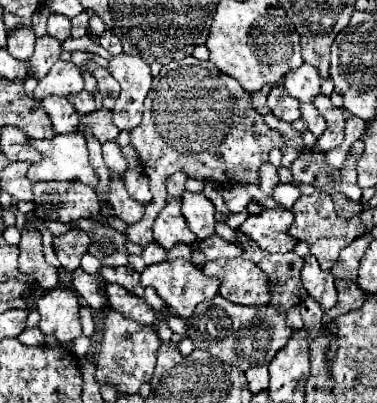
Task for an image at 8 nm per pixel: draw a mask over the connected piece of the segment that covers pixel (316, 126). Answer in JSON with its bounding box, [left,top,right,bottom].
[300,103,326,137]

